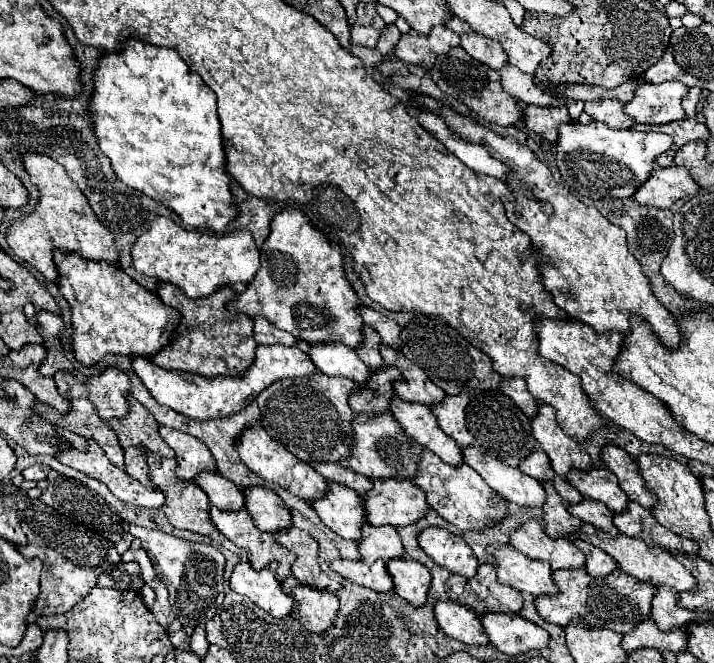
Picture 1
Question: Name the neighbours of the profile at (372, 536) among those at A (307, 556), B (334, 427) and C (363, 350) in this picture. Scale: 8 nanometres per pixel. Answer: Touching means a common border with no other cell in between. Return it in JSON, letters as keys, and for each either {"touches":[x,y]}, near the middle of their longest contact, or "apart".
{"A":"apart","B":"apart","C":"apart"}

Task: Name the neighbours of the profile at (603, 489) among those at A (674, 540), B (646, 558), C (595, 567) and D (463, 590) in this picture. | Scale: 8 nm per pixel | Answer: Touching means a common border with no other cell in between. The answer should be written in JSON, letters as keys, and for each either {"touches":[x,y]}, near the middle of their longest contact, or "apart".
{"A":{"touches":[622,510]},"B":"apart","C":"apart","D":"apart"}

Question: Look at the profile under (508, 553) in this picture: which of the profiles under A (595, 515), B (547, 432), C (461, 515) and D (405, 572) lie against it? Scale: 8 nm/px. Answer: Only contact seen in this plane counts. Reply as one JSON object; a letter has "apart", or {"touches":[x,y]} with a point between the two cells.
{"A":"apart","B":"apart","C":"apart","D":"apart"}

